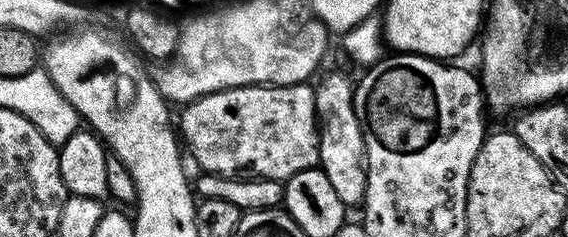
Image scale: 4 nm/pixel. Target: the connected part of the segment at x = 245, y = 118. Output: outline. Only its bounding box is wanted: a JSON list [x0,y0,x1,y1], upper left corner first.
[179,85,319,180]

